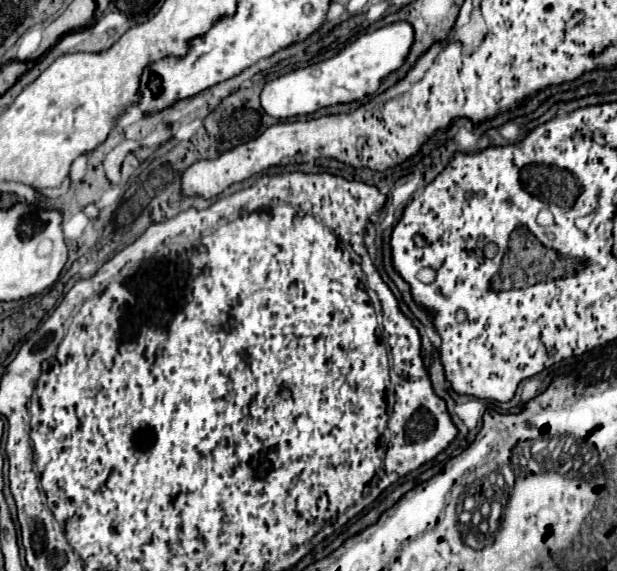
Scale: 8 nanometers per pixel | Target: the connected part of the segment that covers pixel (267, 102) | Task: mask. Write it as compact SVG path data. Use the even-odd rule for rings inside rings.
M398 21L372 33L366 33L330 59L324 59L304 69L294 69L286 75L268 81L260 93L260 105L268 115L276 119L290 119L296 115L314 113L320 107L358 101L366 95L372 95L378 89L380 79L402 65L410 43L412 25L406 21Z

